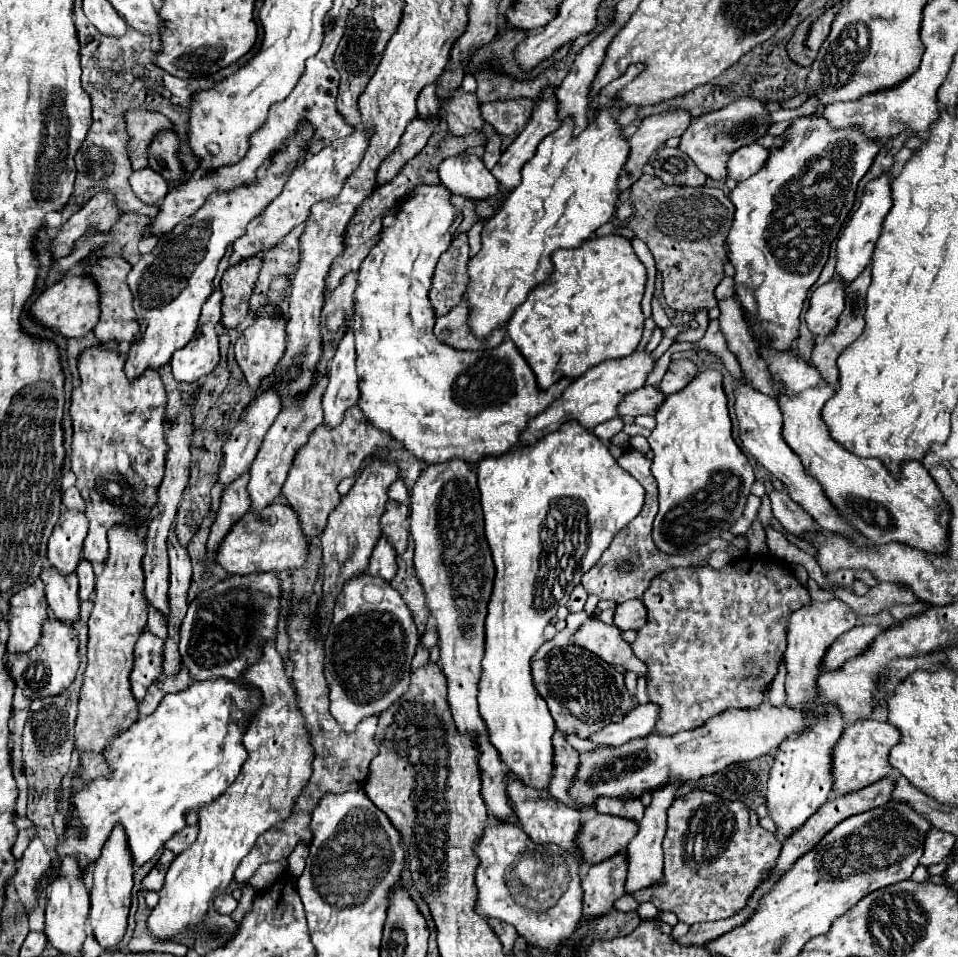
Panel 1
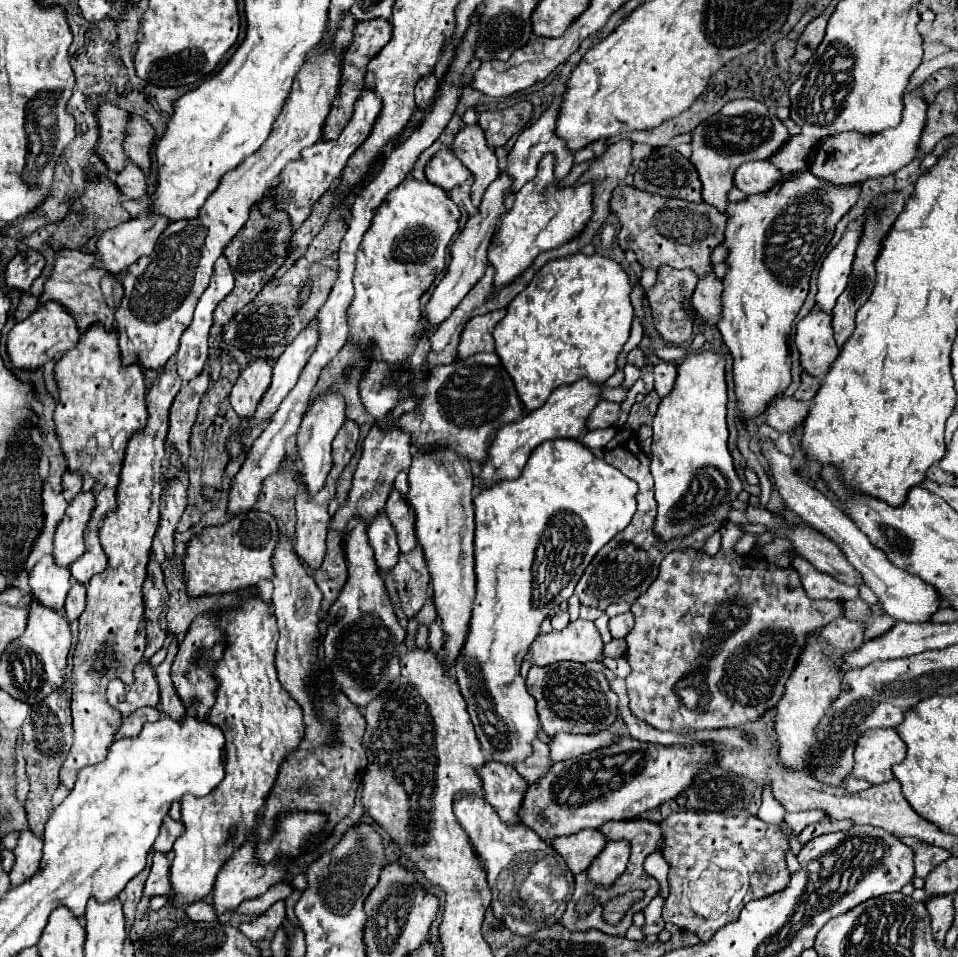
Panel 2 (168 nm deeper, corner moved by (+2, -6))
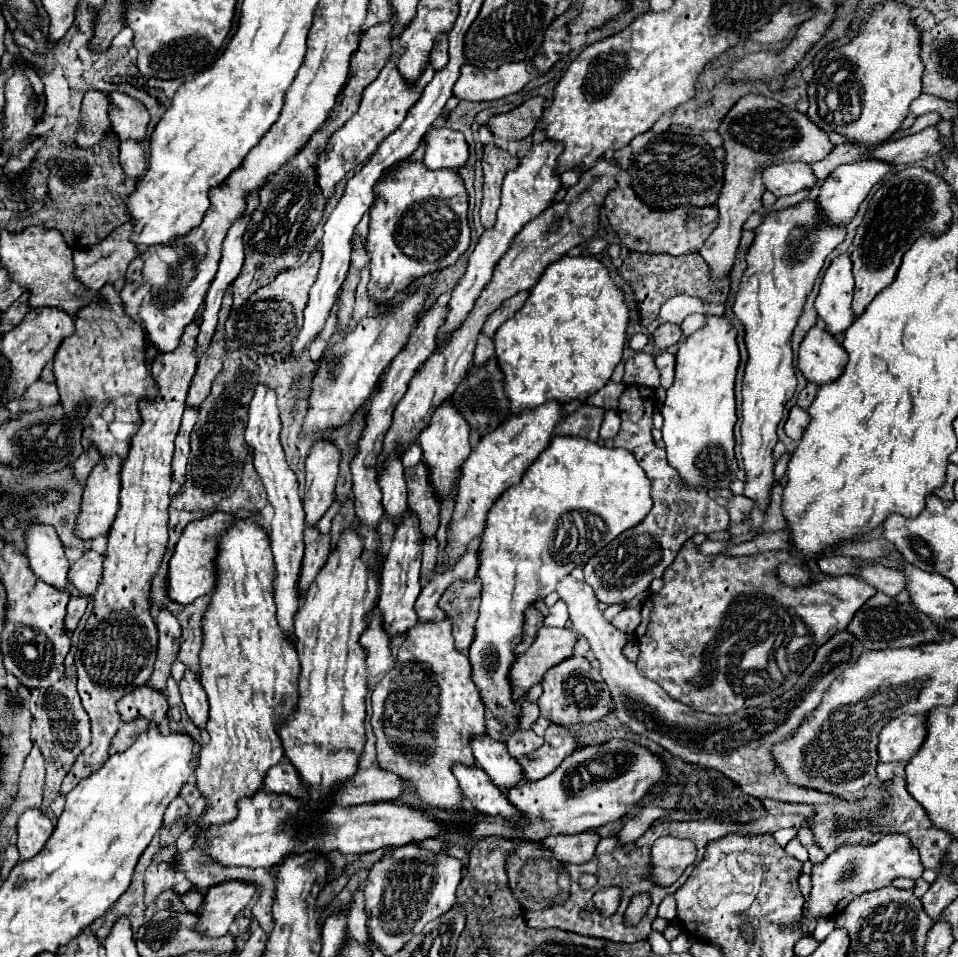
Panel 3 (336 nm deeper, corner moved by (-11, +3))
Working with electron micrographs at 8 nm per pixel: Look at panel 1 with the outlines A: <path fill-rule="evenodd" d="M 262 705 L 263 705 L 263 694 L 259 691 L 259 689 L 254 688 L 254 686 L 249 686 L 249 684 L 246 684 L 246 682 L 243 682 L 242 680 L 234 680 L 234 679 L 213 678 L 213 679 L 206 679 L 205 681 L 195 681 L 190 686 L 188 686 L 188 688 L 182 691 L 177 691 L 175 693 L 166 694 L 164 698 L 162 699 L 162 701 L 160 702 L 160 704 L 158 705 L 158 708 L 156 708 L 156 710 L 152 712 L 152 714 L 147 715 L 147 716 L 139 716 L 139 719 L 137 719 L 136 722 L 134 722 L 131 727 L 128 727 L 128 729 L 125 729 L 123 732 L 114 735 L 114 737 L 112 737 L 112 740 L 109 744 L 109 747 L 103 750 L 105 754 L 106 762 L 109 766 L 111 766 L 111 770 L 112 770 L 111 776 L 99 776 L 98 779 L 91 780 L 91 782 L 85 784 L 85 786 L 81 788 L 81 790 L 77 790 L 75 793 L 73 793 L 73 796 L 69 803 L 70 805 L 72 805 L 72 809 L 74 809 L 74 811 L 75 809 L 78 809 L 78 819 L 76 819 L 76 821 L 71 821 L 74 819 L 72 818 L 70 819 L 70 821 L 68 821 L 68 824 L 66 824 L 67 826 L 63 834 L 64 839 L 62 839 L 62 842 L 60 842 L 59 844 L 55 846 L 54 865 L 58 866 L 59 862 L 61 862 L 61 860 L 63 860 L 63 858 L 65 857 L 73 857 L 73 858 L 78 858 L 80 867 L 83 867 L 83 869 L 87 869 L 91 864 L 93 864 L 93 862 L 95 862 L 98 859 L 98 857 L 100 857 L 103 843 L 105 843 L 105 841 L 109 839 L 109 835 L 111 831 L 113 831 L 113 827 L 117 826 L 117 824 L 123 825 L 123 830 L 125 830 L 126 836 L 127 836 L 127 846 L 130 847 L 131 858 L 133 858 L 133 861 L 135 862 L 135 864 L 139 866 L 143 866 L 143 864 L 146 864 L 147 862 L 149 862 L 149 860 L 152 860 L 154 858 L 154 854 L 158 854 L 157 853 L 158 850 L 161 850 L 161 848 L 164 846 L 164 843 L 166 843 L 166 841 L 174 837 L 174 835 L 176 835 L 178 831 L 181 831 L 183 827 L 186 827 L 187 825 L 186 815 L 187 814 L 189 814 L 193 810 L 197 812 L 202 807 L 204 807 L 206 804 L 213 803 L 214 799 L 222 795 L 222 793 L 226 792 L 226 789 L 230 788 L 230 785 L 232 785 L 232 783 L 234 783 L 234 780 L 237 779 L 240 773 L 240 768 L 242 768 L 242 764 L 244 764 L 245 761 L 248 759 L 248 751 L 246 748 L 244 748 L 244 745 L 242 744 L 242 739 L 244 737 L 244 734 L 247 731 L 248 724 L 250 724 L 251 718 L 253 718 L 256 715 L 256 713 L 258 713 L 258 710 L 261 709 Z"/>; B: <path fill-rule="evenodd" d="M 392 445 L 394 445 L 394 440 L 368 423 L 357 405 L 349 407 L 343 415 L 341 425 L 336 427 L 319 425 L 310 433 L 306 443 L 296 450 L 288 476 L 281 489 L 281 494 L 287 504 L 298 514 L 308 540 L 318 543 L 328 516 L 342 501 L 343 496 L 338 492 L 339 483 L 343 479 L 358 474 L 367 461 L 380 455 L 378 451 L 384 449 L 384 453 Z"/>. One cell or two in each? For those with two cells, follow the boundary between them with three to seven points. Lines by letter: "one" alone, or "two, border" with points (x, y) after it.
A: one
B: one

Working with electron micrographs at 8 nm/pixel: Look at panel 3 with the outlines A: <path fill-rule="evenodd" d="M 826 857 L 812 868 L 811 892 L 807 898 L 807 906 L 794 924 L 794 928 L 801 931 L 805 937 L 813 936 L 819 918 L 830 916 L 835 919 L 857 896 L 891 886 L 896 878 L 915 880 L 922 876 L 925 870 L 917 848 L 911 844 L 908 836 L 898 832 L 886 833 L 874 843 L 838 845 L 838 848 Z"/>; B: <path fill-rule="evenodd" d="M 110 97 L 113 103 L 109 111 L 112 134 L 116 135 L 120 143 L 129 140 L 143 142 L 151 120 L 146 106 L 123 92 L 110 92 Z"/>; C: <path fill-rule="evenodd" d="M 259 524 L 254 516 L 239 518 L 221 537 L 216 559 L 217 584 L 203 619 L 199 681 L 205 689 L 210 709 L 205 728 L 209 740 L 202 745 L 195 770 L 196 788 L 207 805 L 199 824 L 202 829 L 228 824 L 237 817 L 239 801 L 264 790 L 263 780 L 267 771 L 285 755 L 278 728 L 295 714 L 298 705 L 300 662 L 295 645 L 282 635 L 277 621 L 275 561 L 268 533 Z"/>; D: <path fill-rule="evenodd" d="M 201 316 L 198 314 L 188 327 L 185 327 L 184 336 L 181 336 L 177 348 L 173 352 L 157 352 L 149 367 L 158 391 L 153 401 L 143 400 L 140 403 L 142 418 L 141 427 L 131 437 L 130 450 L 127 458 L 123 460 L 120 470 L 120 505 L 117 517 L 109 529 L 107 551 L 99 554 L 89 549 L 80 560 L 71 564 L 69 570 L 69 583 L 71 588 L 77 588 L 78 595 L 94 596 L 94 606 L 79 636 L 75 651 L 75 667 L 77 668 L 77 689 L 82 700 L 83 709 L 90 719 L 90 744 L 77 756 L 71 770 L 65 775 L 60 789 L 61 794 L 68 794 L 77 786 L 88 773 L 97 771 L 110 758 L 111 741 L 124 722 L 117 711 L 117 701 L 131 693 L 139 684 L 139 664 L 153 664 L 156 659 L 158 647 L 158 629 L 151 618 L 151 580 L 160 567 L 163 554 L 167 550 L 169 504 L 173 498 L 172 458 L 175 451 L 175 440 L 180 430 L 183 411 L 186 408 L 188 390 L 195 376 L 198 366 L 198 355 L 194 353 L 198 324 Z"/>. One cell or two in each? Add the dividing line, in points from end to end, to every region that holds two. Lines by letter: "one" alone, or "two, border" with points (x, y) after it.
A: one
B: one
C: one
D: two, border (104, 555), (101, 577), (93, 595)

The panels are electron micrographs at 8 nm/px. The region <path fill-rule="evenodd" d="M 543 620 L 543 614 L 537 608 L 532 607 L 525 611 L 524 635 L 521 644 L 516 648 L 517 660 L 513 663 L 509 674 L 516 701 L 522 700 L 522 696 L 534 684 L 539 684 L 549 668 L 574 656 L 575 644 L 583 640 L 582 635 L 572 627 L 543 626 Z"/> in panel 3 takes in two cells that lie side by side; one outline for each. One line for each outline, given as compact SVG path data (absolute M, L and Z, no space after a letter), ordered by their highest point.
M529 608L525 611L525 623L524 623L524 635L522 636L522 641L516 648L517 655L522 652L526 652L530 646L532 646L533 641L537 636L540 628L543 626L543 614L537 610L537 608Z
M542 626L533 641L532 646L526 652L517 655L517 660L513 663L509 677L513 686L513 697L516 701L522 700L522 696L527 693L534 684L539 684L545 672L552 666L560 664L563 660L574 656L575 644L583 640L582 635L572 629L572 627L549 627Z

